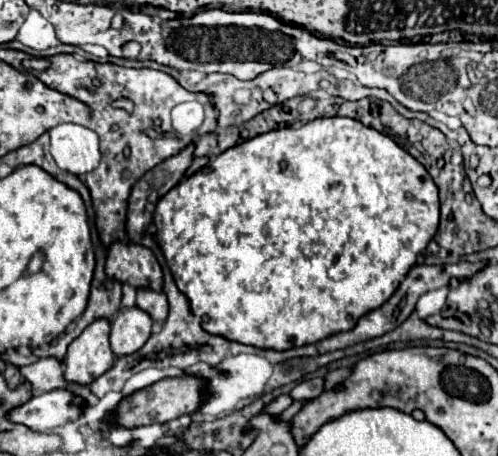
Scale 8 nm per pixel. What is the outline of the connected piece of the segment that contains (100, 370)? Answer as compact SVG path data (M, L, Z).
M96 319L92 327L86 327L68 345L68 353L64 357L66 381L88 385L112 367L116 355L110 349L108 335L110 335L110 321Z

